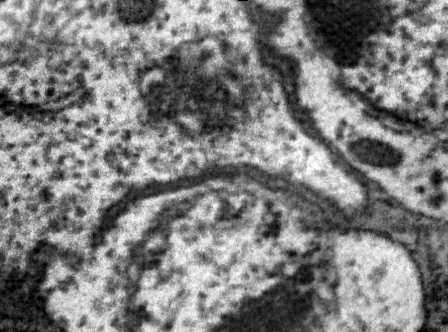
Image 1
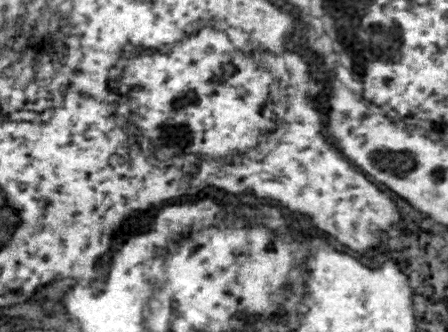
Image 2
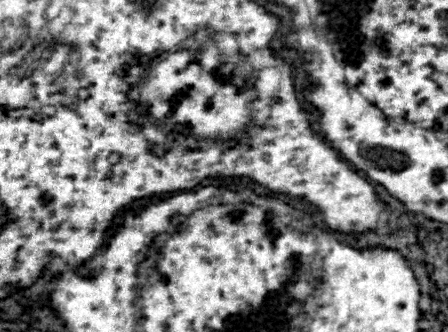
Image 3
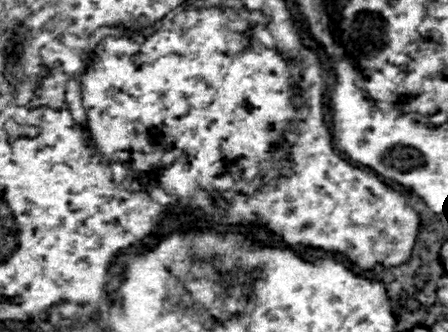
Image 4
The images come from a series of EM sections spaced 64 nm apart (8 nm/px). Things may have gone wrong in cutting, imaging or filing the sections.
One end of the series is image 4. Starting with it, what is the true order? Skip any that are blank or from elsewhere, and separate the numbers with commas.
4, 2, 3, 1

